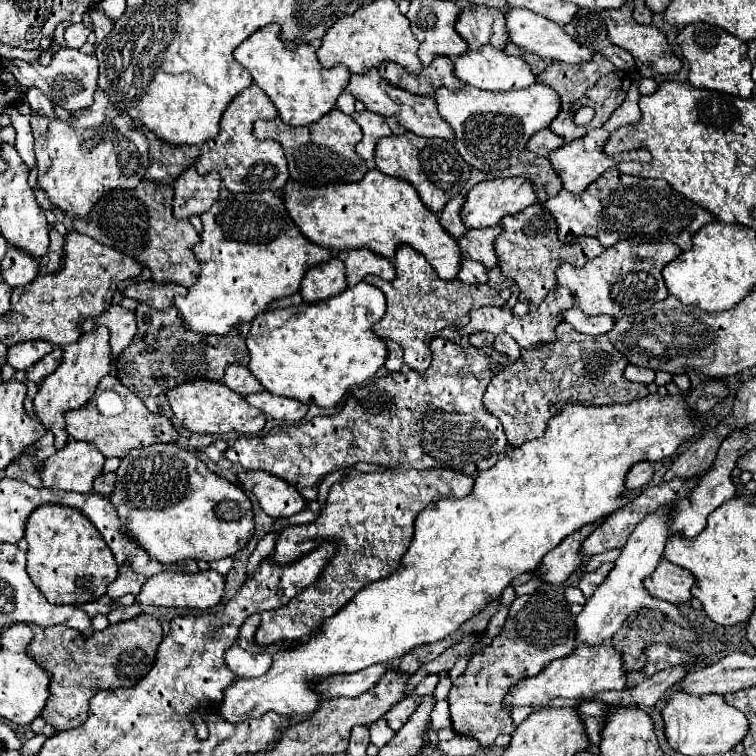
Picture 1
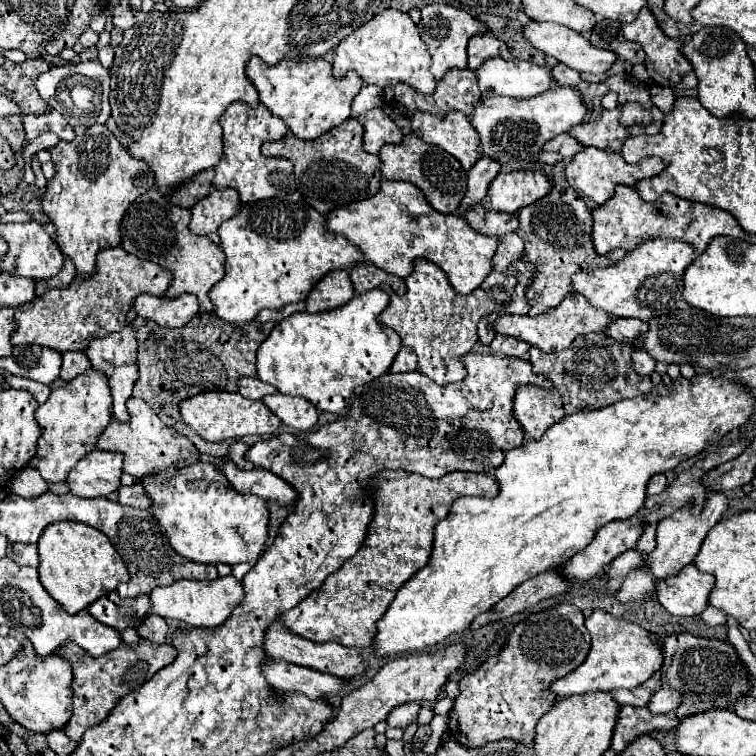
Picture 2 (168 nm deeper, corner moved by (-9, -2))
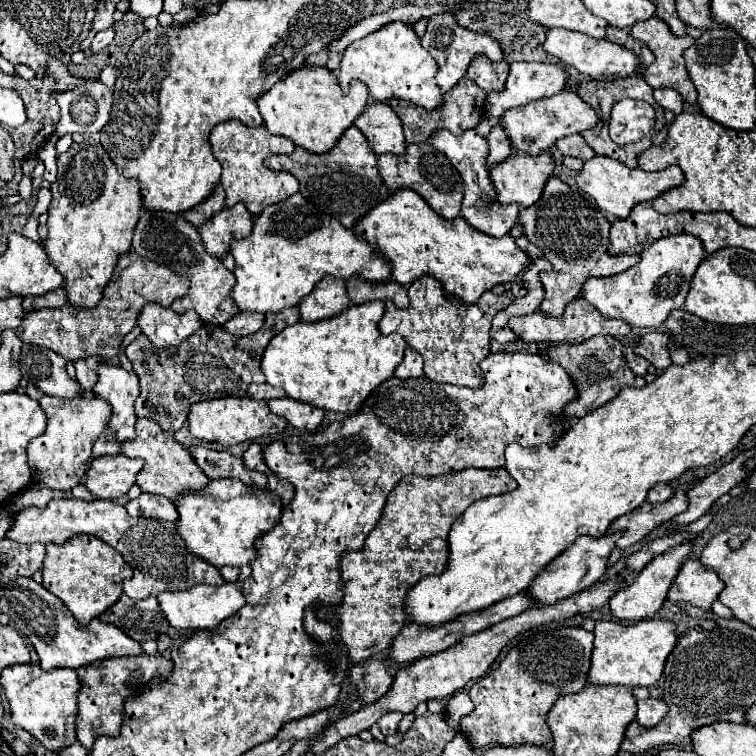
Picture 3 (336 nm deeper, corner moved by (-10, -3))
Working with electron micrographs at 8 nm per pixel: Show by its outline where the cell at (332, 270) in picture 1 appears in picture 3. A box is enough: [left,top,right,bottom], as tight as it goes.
[299,277,349,321]

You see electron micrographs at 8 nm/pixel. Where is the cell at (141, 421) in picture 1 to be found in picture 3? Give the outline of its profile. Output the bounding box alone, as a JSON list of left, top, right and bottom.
[121,417,209,501]

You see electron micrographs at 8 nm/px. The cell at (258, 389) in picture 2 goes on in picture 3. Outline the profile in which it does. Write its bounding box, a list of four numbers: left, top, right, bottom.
[247,383,285,401]

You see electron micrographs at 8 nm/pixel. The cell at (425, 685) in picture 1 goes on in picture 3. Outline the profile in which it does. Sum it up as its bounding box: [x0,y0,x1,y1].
[445,691,473,731]

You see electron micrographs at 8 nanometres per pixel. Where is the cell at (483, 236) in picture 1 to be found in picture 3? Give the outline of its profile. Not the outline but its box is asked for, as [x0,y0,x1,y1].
[429,129,519,237]

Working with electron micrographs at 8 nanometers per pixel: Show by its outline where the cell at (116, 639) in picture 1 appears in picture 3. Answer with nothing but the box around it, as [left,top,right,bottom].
[77,653,173,749]

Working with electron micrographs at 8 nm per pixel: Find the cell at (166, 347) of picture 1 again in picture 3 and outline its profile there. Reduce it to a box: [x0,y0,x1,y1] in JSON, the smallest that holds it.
[125,307,299,433]

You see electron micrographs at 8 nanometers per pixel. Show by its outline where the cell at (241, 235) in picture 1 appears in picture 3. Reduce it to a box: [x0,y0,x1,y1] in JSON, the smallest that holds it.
[231,193,391,313]

